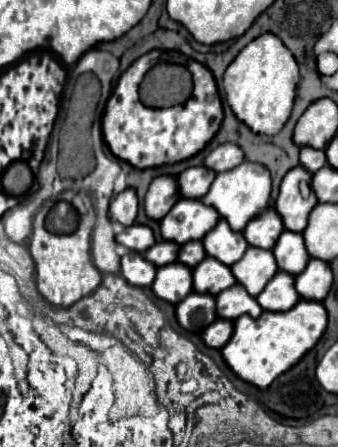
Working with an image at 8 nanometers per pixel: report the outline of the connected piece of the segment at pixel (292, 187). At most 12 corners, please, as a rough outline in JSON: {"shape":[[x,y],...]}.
{"shape":[[303,166],[289,170],[281,182],[275,210],[285,230],[305,230],[317,204],[301,196],[301,180],[311,180]]}

